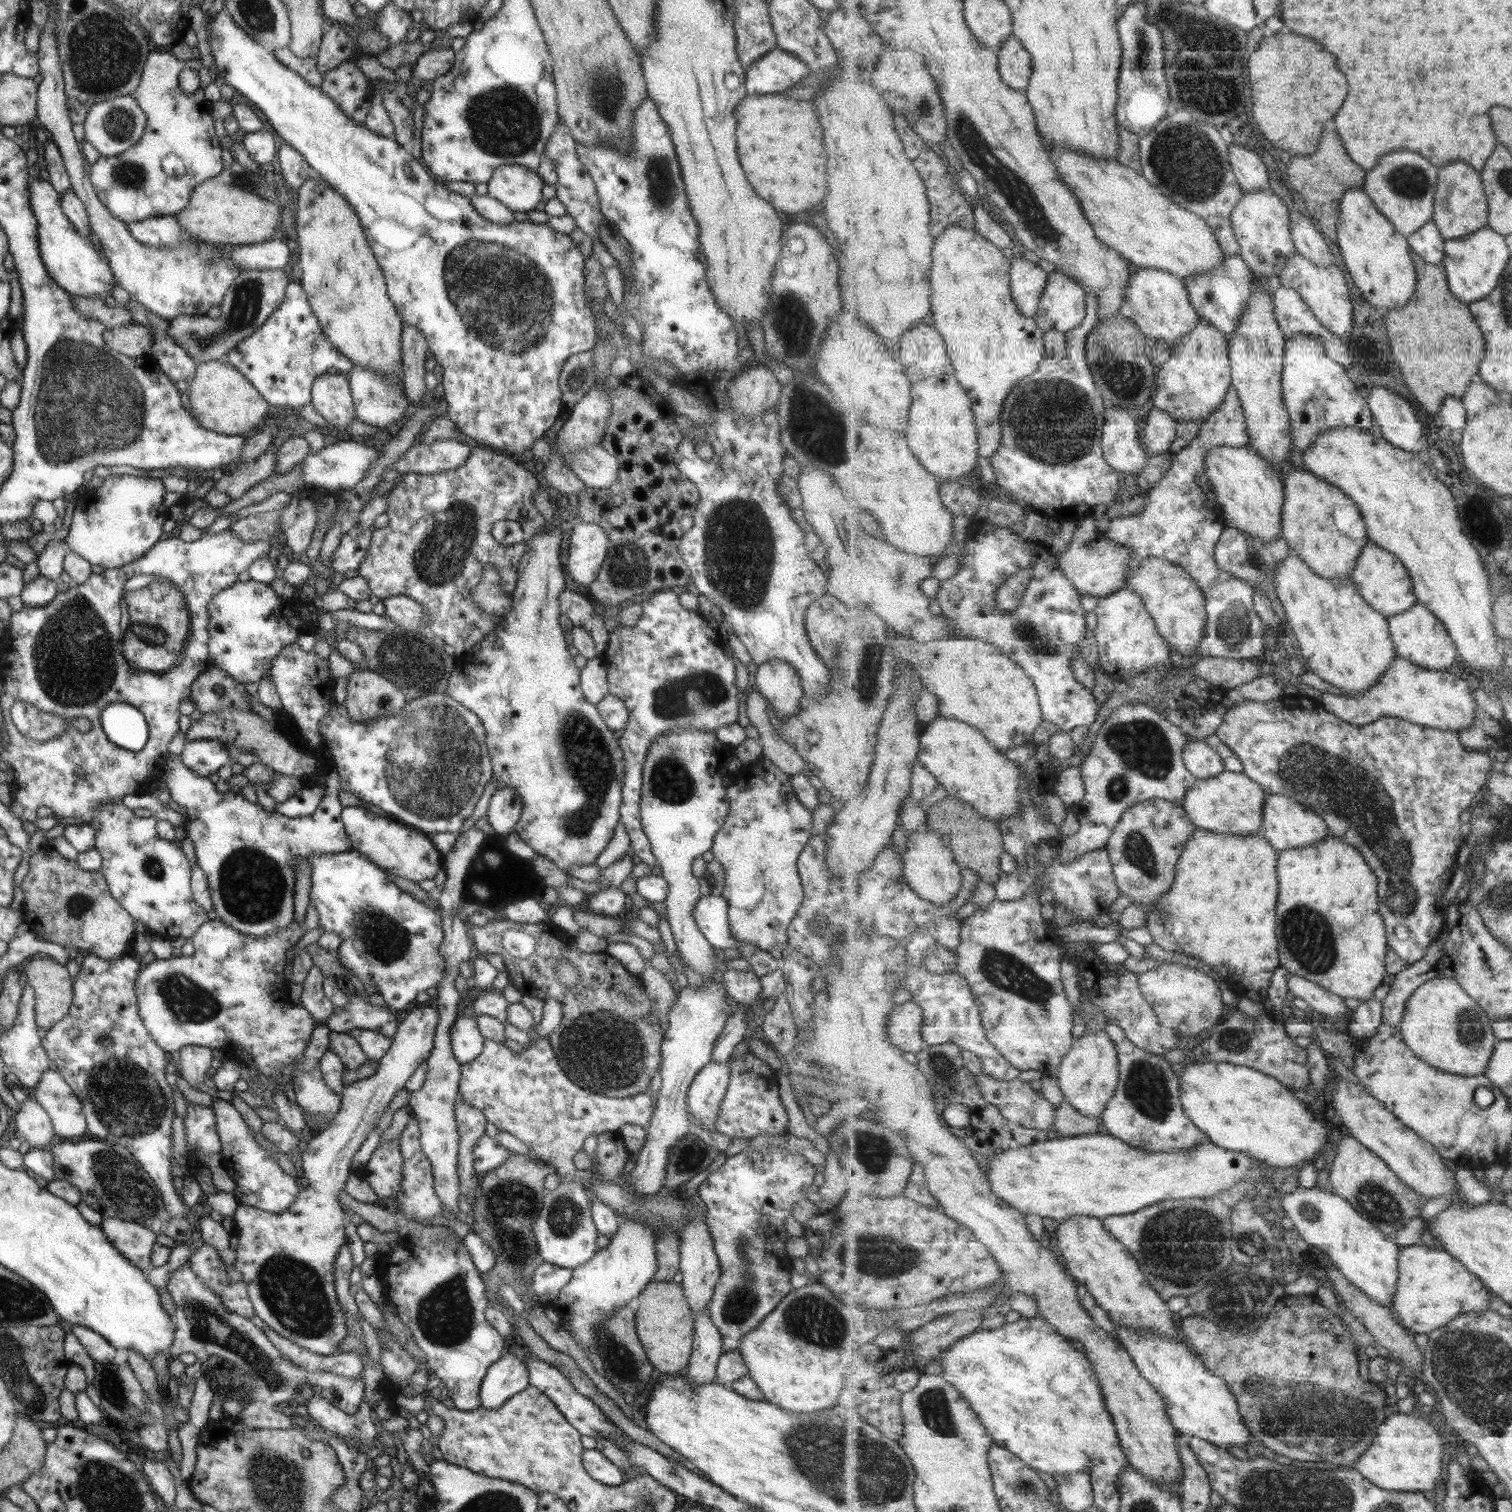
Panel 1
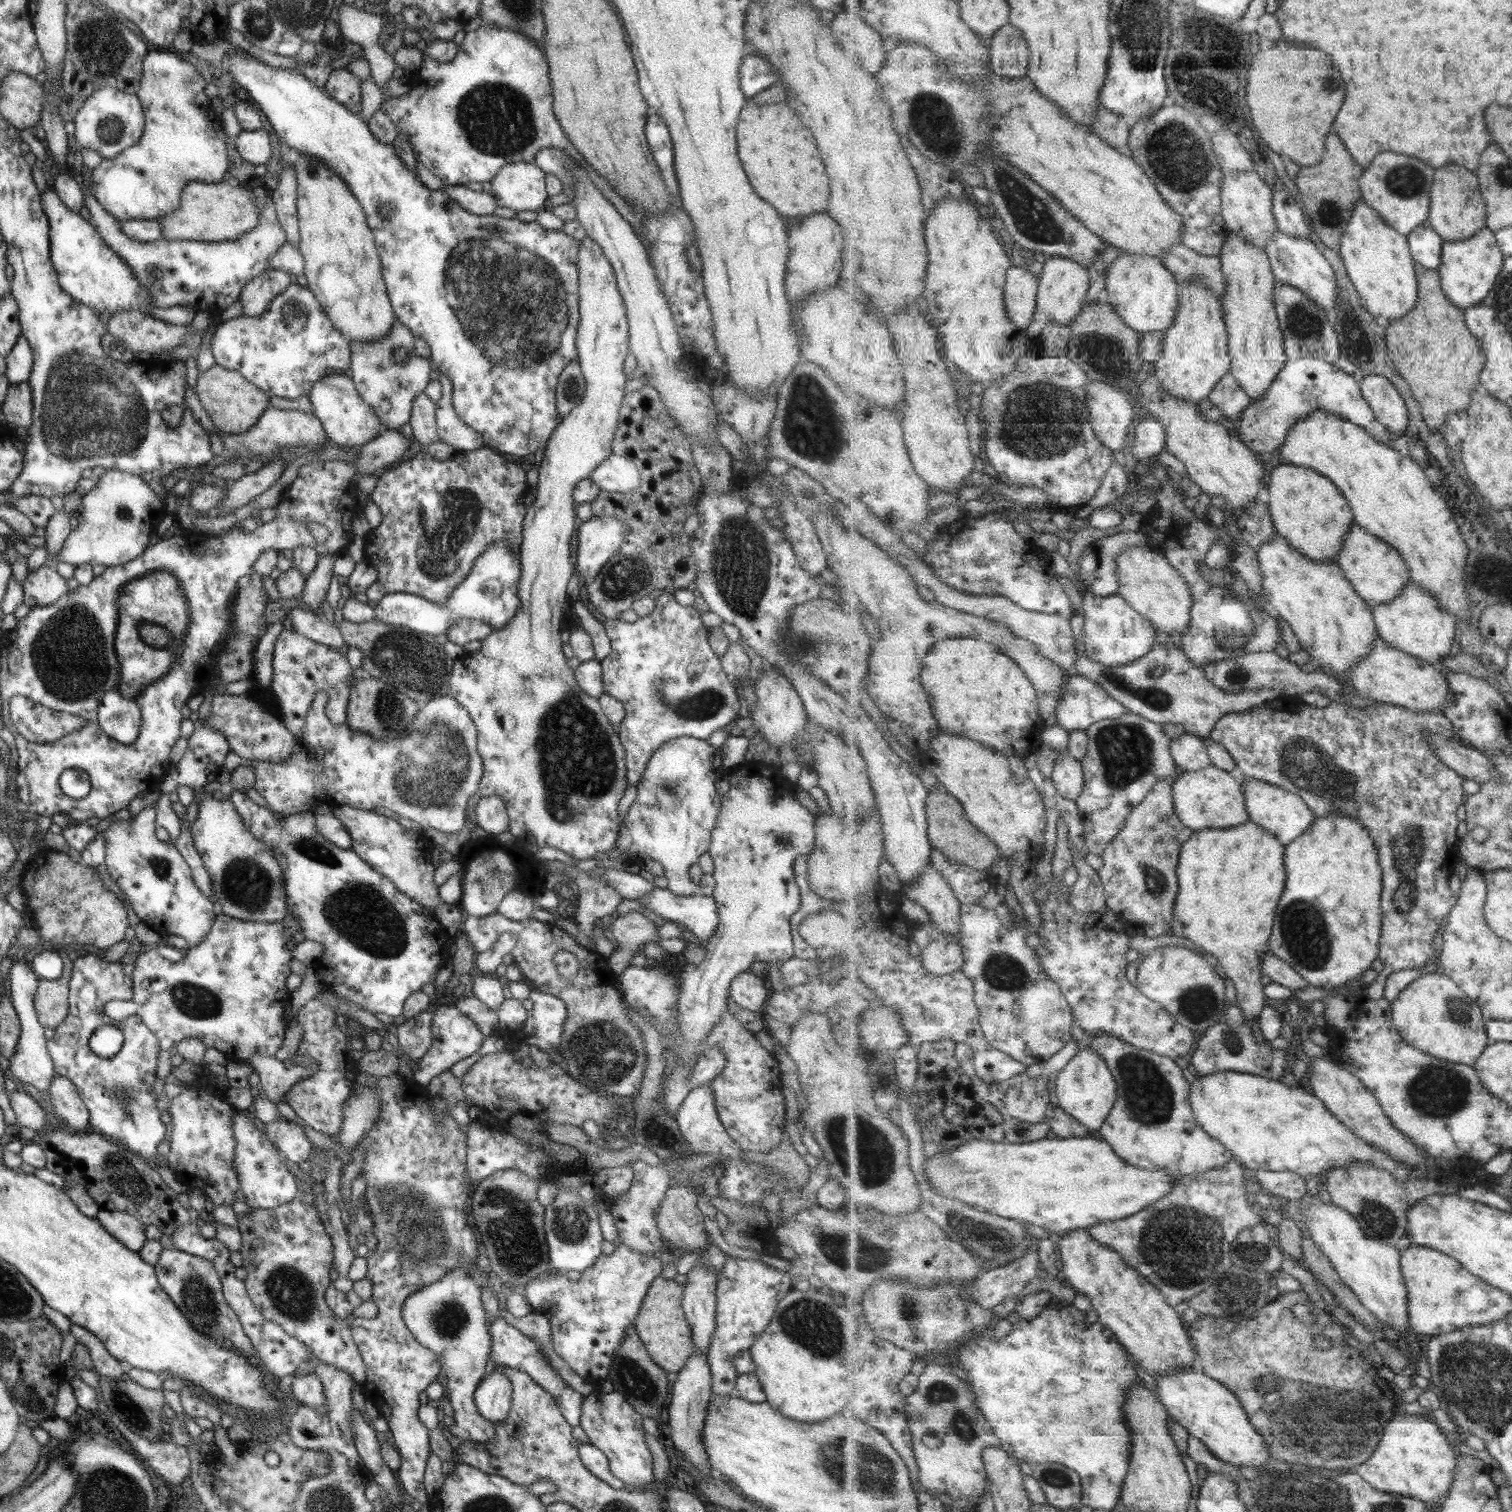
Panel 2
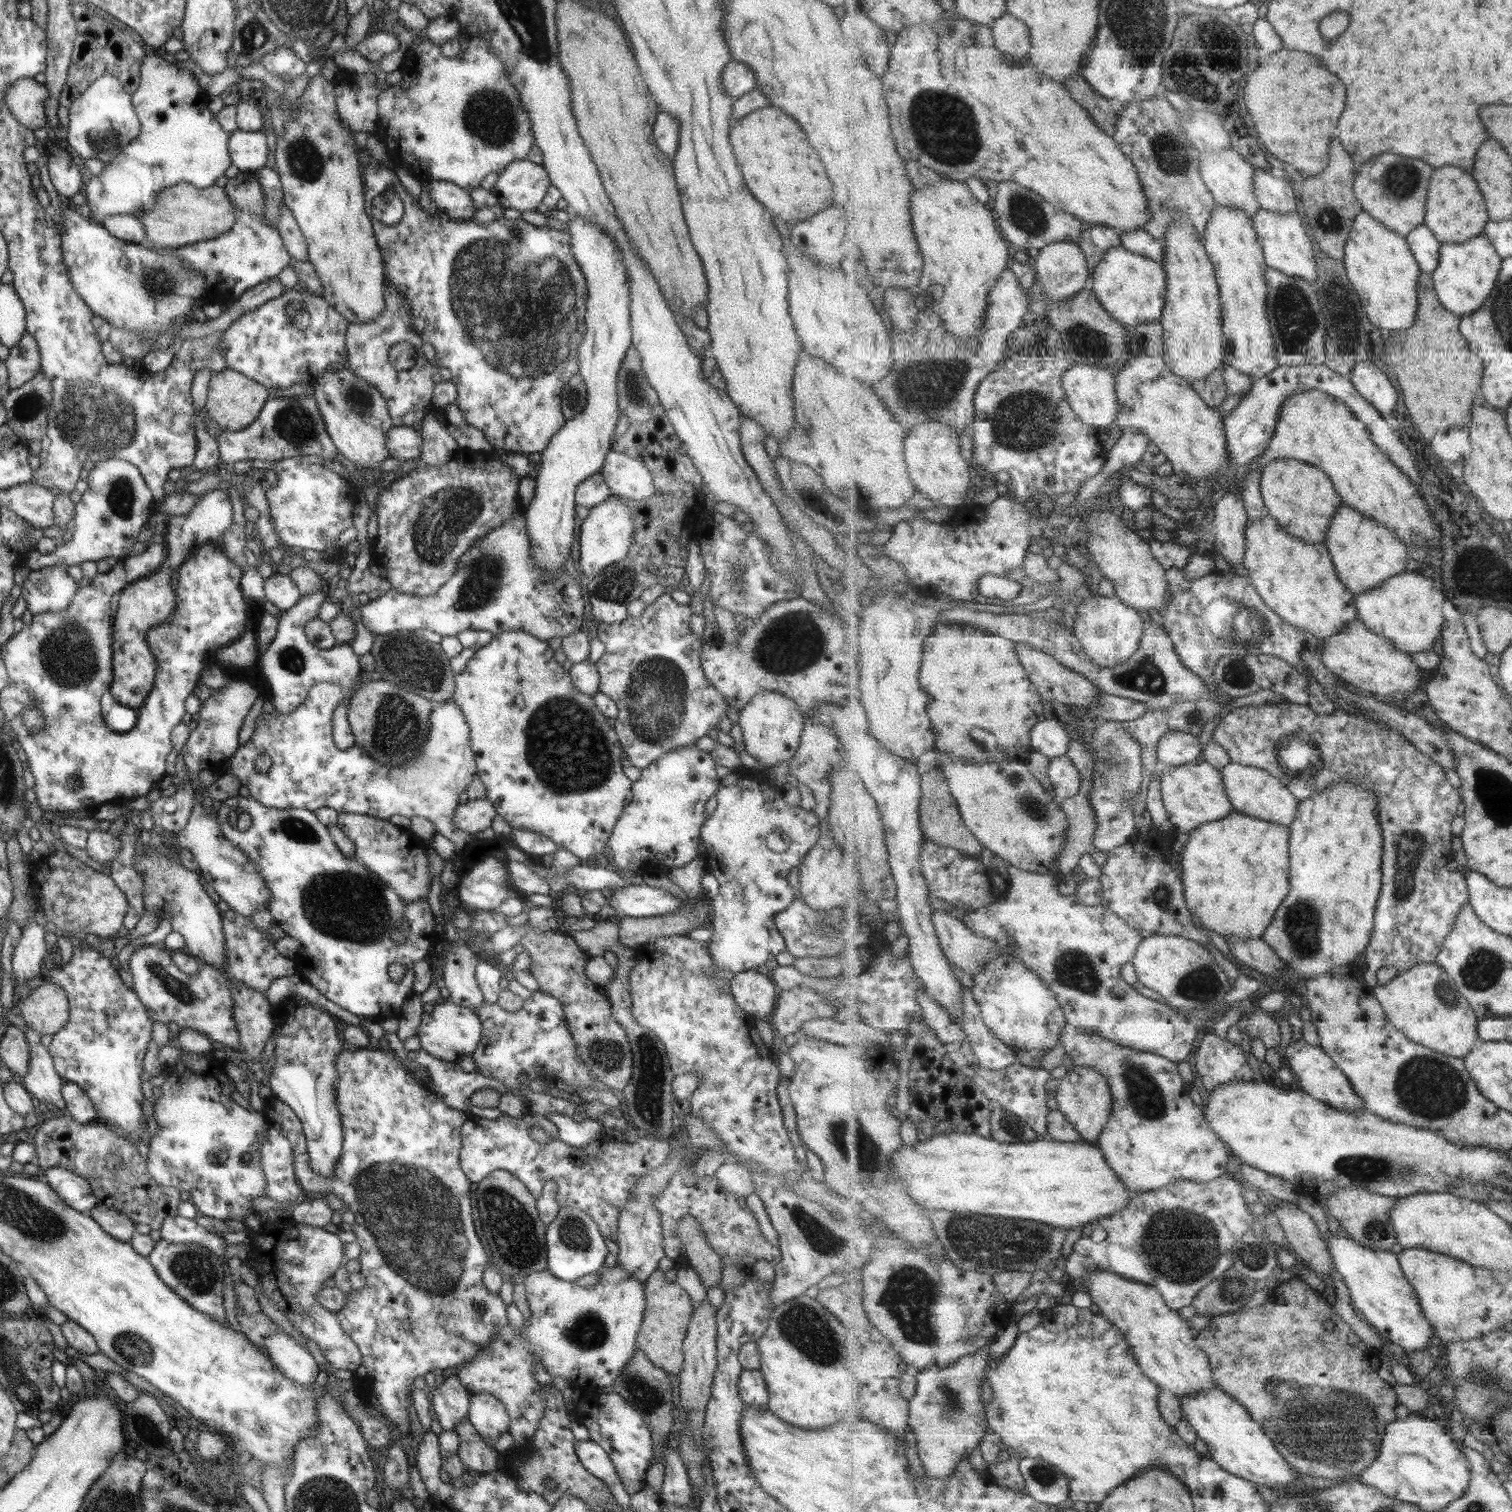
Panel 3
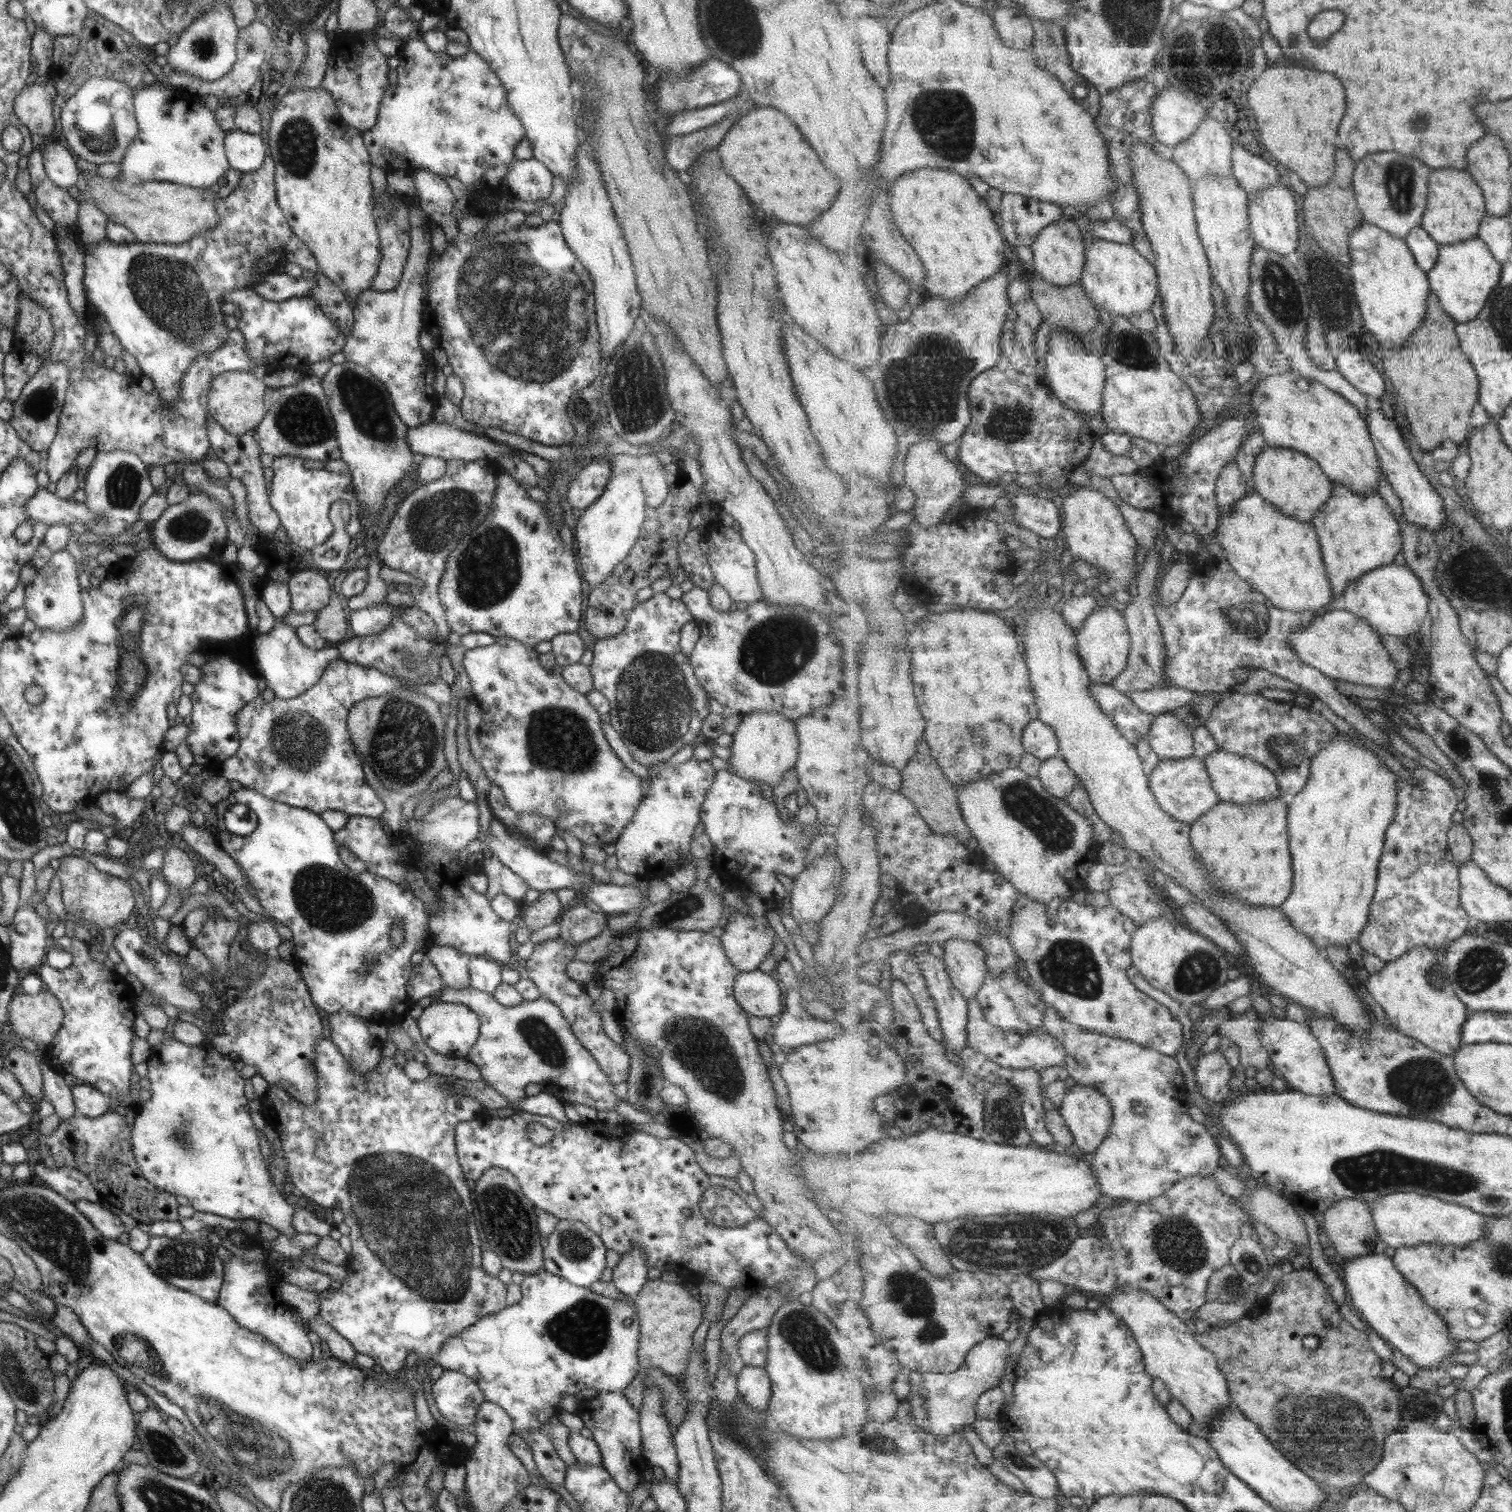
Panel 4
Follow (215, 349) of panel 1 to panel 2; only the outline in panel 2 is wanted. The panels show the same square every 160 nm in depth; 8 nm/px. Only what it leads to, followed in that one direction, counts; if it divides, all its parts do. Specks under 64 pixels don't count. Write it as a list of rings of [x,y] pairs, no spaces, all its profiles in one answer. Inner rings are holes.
[[[271,268],[252,278],[241,291],[237,301],[241,303],[243,316],[258,315],[265,310],[274,296],[281,294],[290,284],[290,274]]]

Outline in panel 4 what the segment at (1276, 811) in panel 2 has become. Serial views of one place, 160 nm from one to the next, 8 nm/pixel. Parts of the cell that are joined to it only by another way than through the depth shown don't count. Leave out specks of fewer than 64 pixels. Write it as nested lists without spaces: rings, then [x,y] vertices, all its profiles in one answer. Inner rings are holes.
[[[1220,748],[1218,751],[1209,753],[1204,761],[1211,775],[1213,788],[1223,802],[1235,802],[1241,806],[1249,806],[1249,804],[1271,802],[1277,797],[1287,797],[1280,787],[1276,774],[1269,770],[1269,767],[1253,760],[1253,758]]]

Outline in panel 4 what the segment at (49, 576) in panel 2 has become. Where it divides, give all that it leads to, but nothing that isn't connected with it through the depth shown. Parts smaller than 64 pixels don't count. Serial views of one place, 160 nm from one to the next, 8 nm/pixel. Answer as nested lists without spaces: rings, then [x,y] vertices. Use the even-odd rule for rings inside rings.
[[[63,549],[52,553],[49,562],[40,568],[30,584],[24,588],[24,608],[27,618],[33,622],[36,628],[48,628],[49,630],[68,630],[78,626],[83,617],[83,606],[80,590],[77,583],[79,563],[72,554]]]

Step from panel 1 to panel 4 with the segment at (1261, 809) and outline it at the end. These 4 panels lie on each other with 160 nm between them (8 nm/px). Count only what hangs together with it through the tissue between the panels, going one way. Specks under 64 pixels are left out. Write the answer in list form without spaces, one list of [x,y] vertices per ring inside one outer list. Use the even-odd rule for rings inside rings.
[[[1197,756],[1182,759],[1161,759],[1150,778],[1151,790],[1161,808],[1179,822],[1193,826],[1203,814],[1217,806],[1221,797],[1213,788],[1208,766]]]

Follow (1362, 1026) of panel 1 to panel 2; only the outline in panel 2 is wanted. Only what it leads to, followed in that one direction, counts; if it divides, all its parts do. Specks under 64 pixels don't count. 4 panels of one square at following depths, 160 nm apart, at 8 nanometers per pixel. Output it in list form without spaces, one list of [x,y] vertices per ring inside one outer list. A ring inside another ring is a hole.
[[[1285,696],[1283,700],[1279,697],[1253,709],[1227,714],[1217,721],[1210,738],[1221,743],[1233,755],[1240,775],[1273,783],[1298,794],[1317,817],[1329,814],[1351,816],[1369,830],[1380,854],[1385,884],[1381,953],[1378,956],[1383,970],[1364,994],[1373,1000],[1386,998],[1383,992],[1391,973],[1421,969],[1432,960],[1436,954],[1437,933],[1457,902],[1457,895],[1449,888],[1447,880],[1462,858],[1459,856],[1457,810],[1466,802],[1463,779],[1467,778],[1449,768],[1430,744],[1431,733],[1457,740],[1456,730],[1447,715],[1439,711],[1424,713],[1387,703],[1362,709],[1339,702],[1331,702],[1327,708],[1313,708],[1311,705],[1311,722],[1301,718],[1301,714],[1307,714],[1307,708],[1300,697],[1289,697],[1289,704]]]

